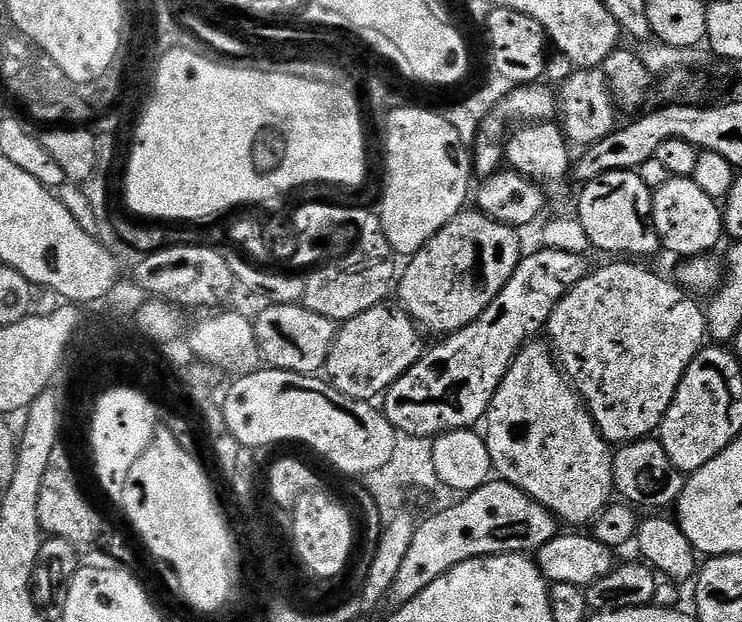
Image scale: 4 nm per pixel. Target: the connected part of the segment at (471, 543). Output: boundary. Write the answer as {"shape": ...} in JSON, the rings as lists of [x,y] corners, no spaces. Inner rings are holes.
{"shape":[[[489,479],[481,488],[475,488],[474,491],[464,495],[450,510],[442,513],[432,512],[425,520],[421,519],[417,523],[416,533],[410,542],[410,550],[406,550],[406,559],[402,561],[402,567],[398,570],[392,588],[387,594],[387,603],[392,603],[392,606],[410,603],[415,596],[422,594],[422,590],[426,590],[426,586],[430,586],[430,582],[442,578],[442,574],[454,570],[454,566],[479,556],[497,556],[507,552],[535,554],[542,546],[546,546],[546,542],[550,542],[558,535],[556,527],[558,527],[557,518],[546,506],[542,506],[507,480]]]}

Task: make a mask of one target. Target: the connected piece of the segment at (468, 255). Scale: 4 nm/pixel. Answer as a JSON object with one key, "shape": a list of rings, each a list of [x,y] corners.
{"shape":[[[479,210],[458,213],[426,246],[422,246],[403,265],[398,276],[399,303],[421,329],[439,334],[462,330],[510,282],[510,274],[520,261],[517,229],[490,218]]]}

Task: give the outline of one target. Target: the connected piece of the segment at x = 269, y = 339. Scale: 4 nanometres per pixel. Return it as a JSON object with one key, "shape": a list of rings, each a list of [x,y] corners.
{"shape":[[[273,304],[254,316],[253,330],[257,338],[260,359],[269,368],[297,372],[303,376],[317,375],[328,361],[330,350],[334,346],[337,321],[322,318],[314,310],[299,304]]]}

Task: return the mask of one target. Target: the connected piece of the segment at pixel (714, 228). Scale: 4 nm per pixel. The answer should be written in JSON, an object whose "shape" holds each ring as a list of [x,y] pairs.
{"shape":[[[673,176],[666,186],[652,194],[652,225],[660,239],[661,249],[673,252],[679,258],[691,258],[711,253],[712,247],[725,235],[724,214],[721,205],[710,198],[687,176]]]}

